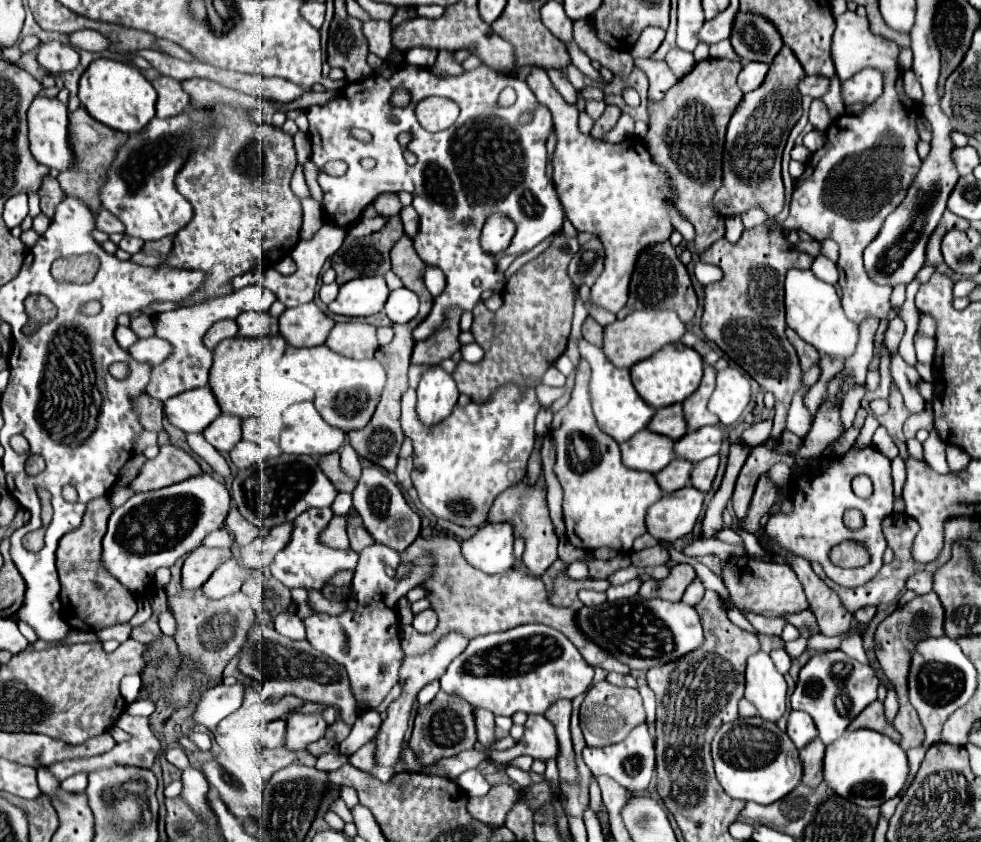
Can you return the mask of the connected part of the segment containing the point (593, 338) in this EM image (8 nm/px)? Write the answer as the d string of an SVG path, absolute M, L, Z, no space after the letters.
M586 316L586 320L584 320L584 324L582 324L582 336L590 342L590 344L594 344L594 346L602 346L602 336L604 336L604 328L594 320L594 318L590 318L590 316Z

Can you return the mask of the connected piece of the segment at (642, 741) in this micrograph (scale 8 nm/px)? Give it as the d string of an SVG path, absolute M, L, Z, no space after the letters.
M646 724L636 726L622 742L618 744L610 744L610 746L602 746L602 748L584 748L584 762L590 768L590 772L594 776L610 776L614 778L620 786L624 786L628 792L638 794L644 792L656 772L656 760L654 760L654 742L652 736L648 732Z

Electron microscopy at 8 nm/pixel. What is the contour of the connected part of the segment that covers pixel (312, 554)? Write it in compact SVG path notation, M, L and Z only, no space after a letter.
M308 508L304 514L300 514L294 520L292 536L290 542L276 554L274 562L270 564L270 572L276 580L280 580L288 588L308 588L308 586L324 586L324 580L332 576L338 570L346 568L356 568L358 554L350 548L346 550L336 550L330 546L324 546L320 542L320 534L328 526L332 519L332 510L330 508Z

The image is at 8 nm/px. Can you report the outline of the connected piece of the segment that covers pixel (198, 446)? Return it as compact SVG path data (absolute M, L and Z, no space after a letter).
M186 434L186 442L188 442L188 446L192 448L192 452L198 454L202 460L206 460L208 466L210 466L216 474L220 474L224 480L232 474L232 470L230 470L228 462L224 460L224 456L222 456L214 446L210 446L210 444L204 440L202 434Z

